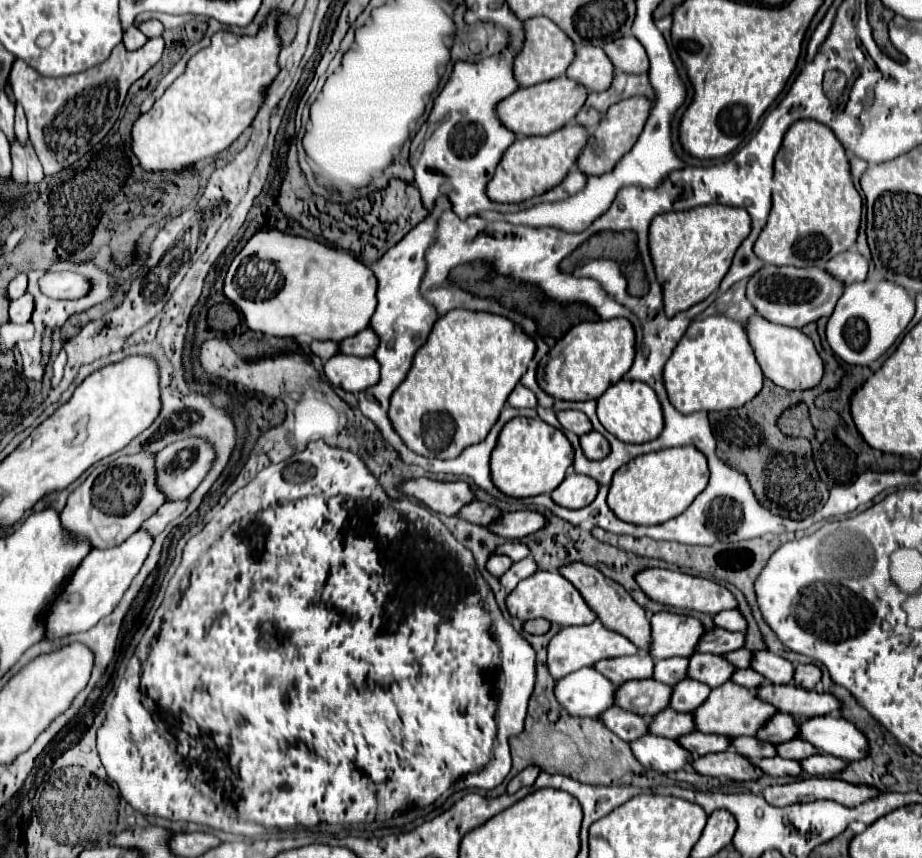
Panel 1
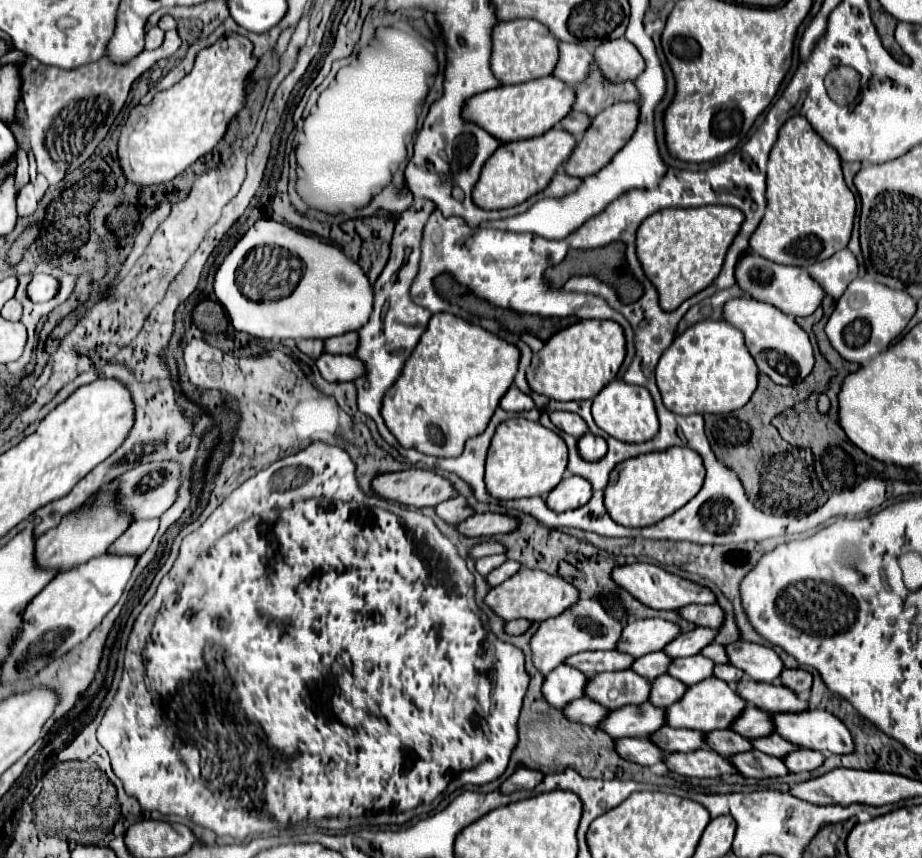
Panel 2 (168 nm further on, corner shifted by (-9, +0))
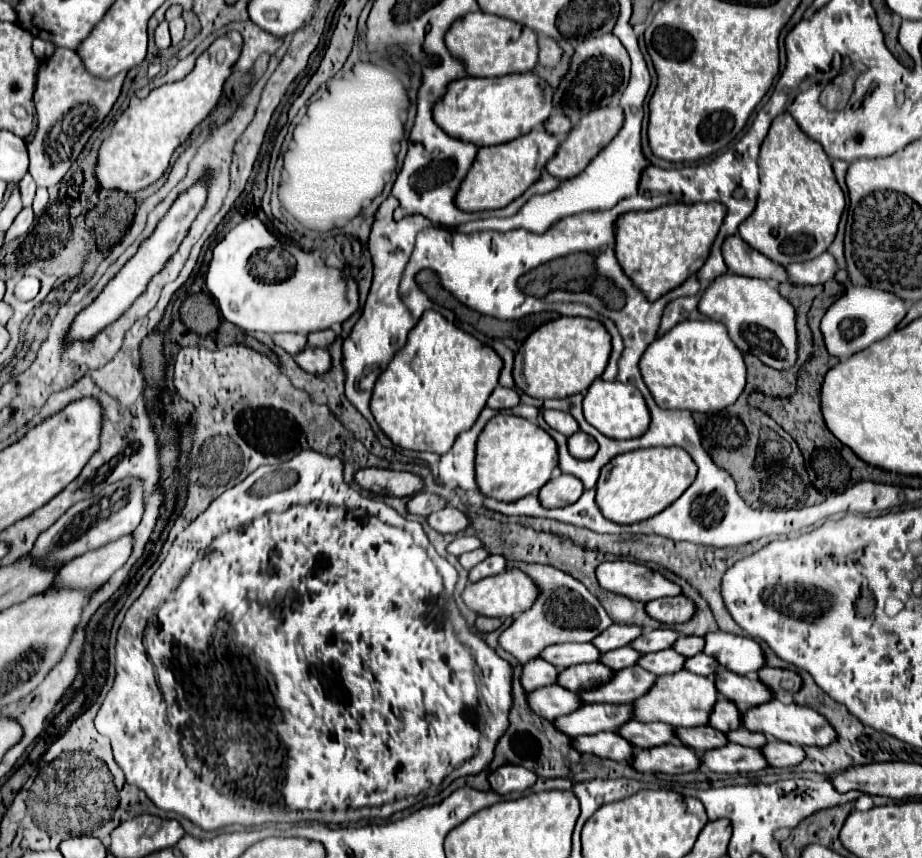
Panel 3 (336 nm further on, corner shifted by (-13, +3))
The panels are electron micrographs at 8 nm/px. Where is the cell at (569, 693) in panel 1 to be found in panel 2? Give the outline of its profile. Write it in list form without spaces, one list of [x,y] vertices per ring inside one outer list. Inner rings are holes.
[[[559,665],[545,677],[543,695],[555,709],[563,709],[567,703],[585,697],[583,687],[587,687],[587,679],[589,675],[583,675],[575,667]]]

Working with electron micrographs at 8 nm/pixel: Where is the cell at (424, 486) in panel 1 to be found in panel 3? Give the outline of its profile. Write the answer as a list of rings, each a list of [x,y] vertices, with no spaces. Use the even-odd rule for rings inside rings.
[[[361,468],[355,474],[355,482],[371,494],[385,496],[411,496],[423,488],[421,478],[411,472],[393,472],[381,468]]]

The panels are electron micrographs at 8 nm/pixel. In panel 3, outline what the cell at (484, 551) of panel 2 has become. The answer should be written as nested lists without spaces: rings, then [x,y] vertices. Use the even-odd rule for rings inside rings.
[[[457,536],[449,546],[447,546],[447,552],[453,554],[453,556],[461,556],[465,552],[471,552],[475,548],[481,548],[483,544],[475,538],[475,536]]]

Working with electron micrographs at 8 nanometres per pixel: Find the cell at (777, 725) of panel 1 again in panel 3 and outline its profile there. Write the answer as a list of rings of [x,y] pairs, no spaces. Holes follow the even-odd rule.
[[[719,696],[719,700],[715,702],[715,708],[711,710],[709,724],[711,724],[711,728],[727,734],[729,730],[739,728],[739,724],[741,724],[741,712],[739,712],[739,708],[733,702],[729,702],[727,698]]]

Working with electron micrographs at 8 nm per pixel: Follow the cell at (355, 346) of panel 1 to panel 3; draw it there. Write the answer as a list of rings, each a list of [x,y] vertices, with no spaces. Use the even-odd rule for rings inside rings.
[[[323,330],[323,332],[311,332],[307,336],[307,344],[309,346],[321,346],[321,348],[327,348],[333,340],[335,340],[335,332],[333,330]]]

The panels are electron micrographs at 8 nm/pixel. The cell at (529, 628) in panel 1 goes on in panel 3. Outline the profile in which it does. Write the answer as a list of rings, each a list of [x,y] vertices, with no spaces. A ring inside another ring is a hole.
[[[477,616],[477,620],[475,620],[475,630],[477,630],[477,632],[491,632],[491,630],[497,630],[499,624],[501,624],[499,618]]]

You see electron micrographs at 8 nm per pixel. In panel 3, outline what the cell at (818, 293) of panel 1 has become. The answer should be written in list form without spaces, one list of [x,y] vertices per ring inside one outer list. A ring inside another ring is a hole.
[[[739,234],[727,236],[721,246],[723,260],[727,268],[741,276],[755,276],[763,280],[775,280],[775,282],[787,282],[787,272],[783,266],[773,264],[767,260],[761,252],[755,252],[749,244],[741,240]]]

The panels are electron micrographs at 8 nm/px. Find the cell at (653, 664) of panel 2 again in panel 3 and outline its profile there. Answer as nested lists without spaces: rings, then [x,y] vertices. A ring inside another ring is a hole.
[[[617,648],[611,652],[603,652],[603,660],[599,660],[601,664],[605,664],[611,670],[619,670],[619,668],[627,668],[627,666],[635,666],[635,662],[639,660],[641,652],[633,650],[633,648]]]

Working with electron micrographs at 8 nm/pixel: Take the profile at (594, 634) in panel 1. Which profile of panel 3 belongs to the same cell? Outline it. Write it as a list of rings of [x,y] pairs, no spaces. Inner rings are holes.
[[[517,560],[507,562],[507,568],[519,568],[521,572],[527,572],[527,576],[531,576],[531,580],[535,580],[535,586],[541,590],[539,600],[535,600],[535,604],[527,612],[515,616],[511,626],[505,628],[497,638],[499,646],[505,652],[513,654],[519,662],[537,658],[539,652],[551,644],[589,642],[613,624],[599,600],[567,572],[561,572],[559,568],[553,568],[549,564],[527,564]]]

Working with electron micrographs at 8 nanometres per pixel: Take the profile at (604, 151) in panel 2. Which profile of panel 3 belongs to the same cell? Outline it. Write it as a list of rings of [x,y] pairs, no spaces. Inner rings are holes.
[[[615,106],[615,108],[597,108],[595,112],[585,114],[579,122],[573,124],[573,128],[567,134],[565,142],[559,144],[559,148],[555,152],[555,158],[551,158],[545,164],[545,170],[551,176],[559,178],[559,180],[567,180],[571,176],[577,176],[613,140],[613,136],[619,132],[621,126],[623,126],[623,110],[619,106]]]

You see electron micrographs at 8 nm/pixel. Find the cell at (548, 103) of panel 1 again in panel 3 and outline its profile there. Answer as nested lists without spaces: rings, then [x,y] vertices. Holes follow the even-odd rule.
[[[533,72],[495,76],[495,78],[463,78],[453,80],[447,86],[447,92],[437,100],[433,108],[433,120],[457,140],[469,140],[475,146],[493,146],[515,140],[533,128],[541,126],[551,108],[543,106],[543,88],[539,86],[541,78]]]

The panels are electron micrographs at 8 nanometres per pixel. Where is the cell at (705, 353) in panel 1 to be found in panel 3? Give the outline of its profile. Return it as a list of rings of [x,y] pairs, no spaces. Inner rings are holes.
[[[715,320],[679,322],[643,352],[639,370],[655,404],[663,410],[719,412],[739,398],[747,378],[739,348],[727,336],[727,328]]]

